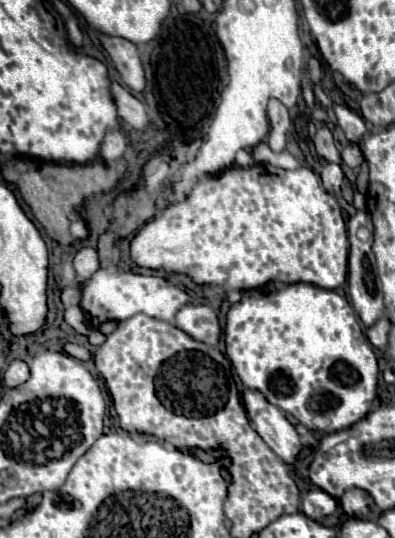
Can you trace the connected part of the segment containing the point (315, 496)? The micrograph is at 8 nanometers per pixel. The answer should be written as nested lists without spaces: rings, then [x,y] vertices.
[[[311,490],[301,500],[303,514],[313,518],[313,520],[321,520],[321,518],[333,514],[335,508],[337,508],[335,498],[329,498],[329,494],[325,494],[323,490]]]

